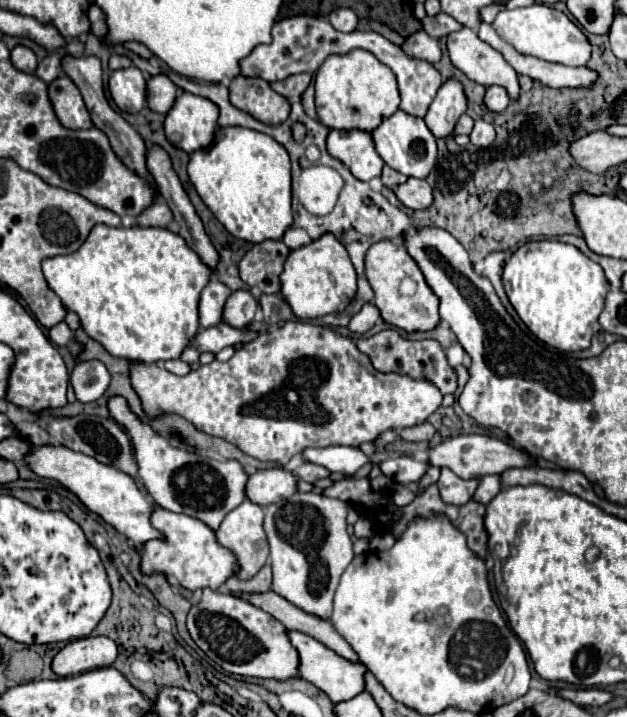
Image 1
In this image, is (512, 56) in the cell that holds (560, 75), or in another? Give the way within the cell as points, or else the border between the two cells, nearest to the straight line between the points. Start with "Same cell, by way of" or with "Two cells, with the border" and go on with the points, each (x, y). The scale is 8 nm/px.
Same cell, by way of (537, 65)

